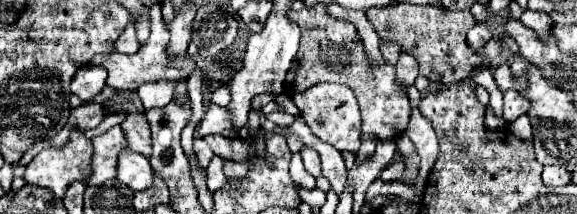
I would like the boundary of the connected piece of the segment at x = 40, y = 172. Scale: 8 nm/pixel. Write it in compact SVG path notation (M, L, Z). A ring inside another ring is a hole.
M73 130L71 132L71 138L67 142L65 148L45 148L43 152L39 152L25 168L25 174L23 174L23 180L27 184L35 184L35 186L41 186L41 188L49 188L57 198L63 198L65 194L65 186L69 186L69 182L77 182L77 180L85 180L85 174L89 174L89 166L91 166L91 154L93 154L93 148L91 148L91 140L87 140L83 136L83 132L79 130Z

